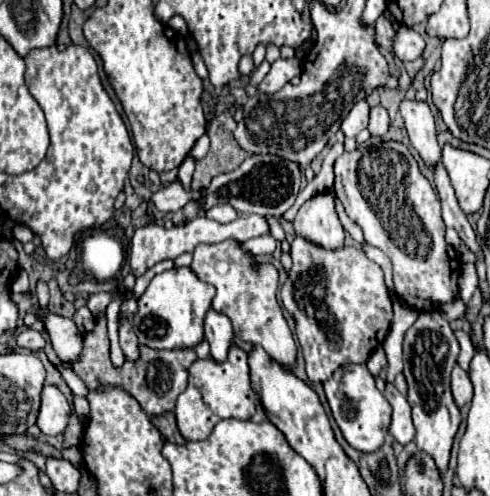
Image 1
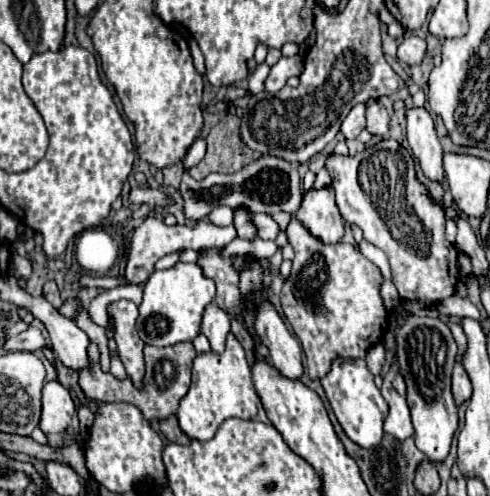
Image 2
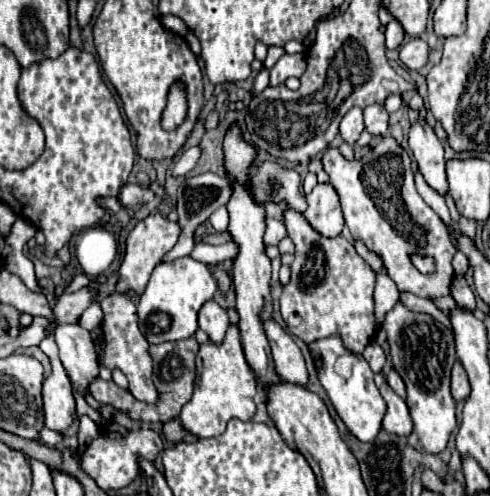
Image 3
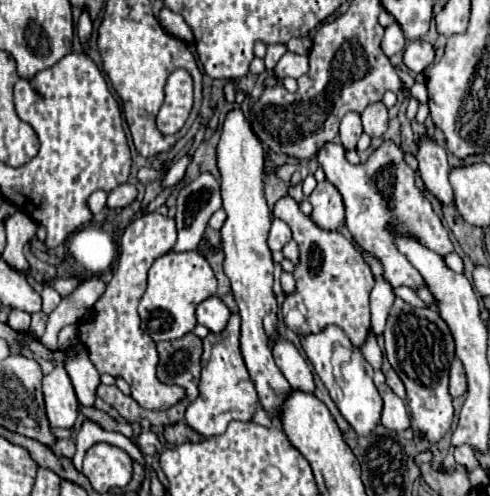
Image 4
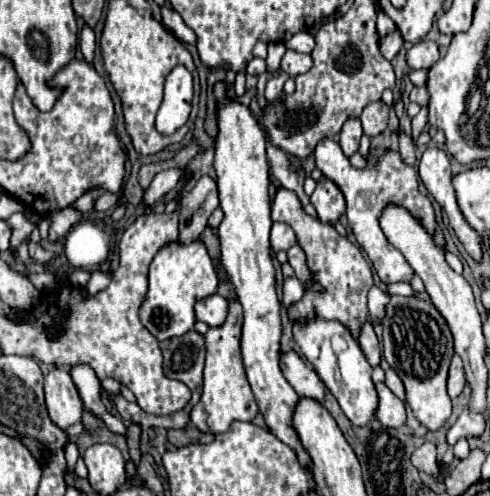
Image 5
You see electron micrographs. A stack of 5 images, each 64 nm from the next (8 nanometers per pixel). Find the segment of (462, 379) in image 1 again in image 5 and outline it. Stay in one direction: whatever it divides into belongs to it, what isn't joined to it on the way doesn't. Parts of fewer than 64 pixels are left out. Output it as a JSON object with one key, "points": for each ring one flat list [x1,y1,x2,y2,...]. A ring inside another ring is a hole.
{"points":[[454,354,452,364,450,364,450,374,448,374,448,394,450,394,450,398,456,398,462,392,464,384,466,384,466,376,464,376,462,360,460,360,460,356]]}

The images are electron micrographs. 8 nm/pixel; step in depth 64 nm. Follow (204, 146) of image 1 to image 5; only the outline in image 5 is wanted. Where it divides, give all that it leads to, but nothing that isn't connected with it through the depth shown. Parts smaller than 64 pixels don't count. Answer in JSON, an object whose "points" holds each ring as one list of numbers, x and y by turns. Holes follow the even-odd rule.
{"points":[[164,170,164,172,158,172,154,176,152,184,148,186,148,190,144,192,144,200,142,202,146,206,150,206,152,202,156,202,160,196,164,196,166,192,170,192,178,184,180,176,182,176,180,170]]}

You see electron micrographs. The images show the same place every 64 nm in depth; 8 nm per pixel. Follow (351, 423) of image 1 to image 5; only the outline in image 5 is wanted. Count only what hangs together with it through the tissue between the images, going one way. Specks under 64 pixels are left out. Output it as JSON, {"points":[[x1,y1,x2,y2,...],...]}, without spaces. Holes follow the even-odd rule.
{"points":[[308,318,306,322,294,320,292,324,294,342,300,346,304,358,314,366,326,388,336,396,342,412,350,418,354,426,366,424,378,406,378,396,374,390,374,382,370,378,372,368,358,344,352,336,348,326,338,320,322,320,322,318],[332,354,336,356,336,368,332,366]]}

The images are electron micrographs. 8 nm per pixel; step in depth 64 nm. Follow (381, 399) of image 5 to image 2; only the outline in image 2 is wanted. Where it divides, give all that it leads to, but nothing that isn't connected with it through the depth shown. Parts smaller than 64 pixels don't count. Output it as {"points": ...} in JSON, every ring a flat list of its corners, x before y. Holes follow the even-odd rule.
{"points":[[392,368,386,376,384,376,384,384,380,388,384,400,388,402,390,406,390,412,388,412,388,418,384,422,384,432,392,434,394,438,398,440,406,440,408,436,414,434,412,430,412,422,410,422,410,410,408,410,408,404,406,400,392,388,392,376,396,374,396,368]]}

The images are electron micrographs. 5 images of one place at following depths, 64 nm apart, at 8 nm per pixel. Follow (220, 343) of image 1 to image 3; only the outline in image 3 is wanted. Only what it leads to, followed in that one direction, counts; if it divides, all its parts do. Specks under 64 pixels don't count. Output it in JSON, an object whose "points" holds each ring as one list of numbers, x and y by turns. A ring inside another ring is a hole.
{"points":[[208,300,200,312,198,312,198,326,210,336,212,342,220,344,224,338,224,332,228,328,230,320,228,320,228,312,226,308,222,308,216,300]]}

